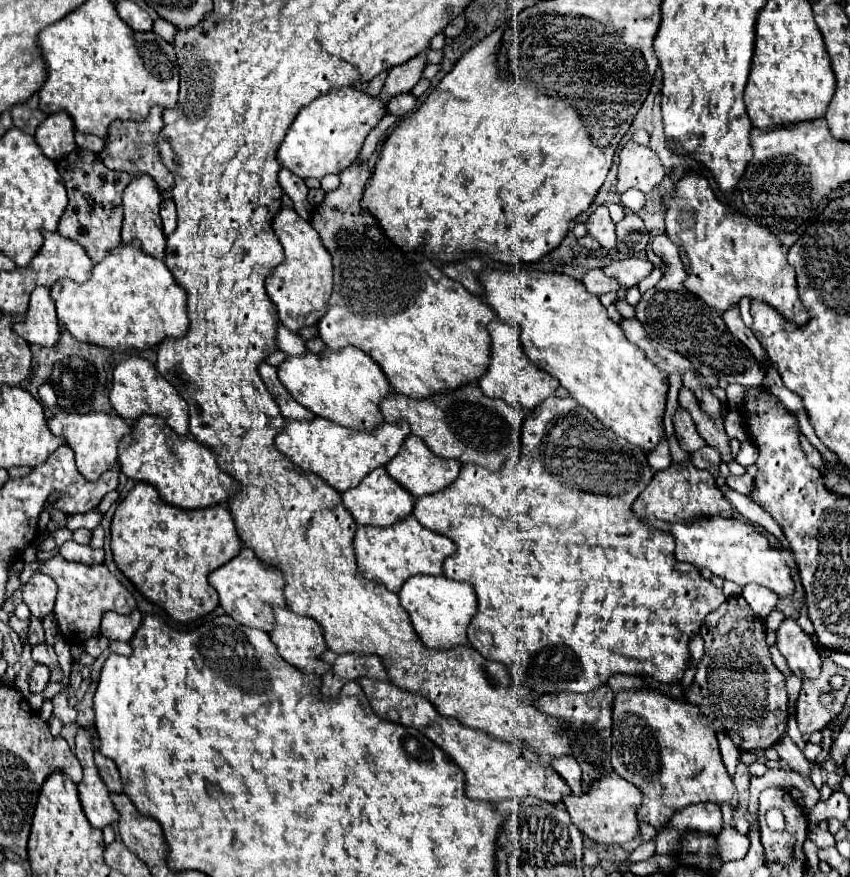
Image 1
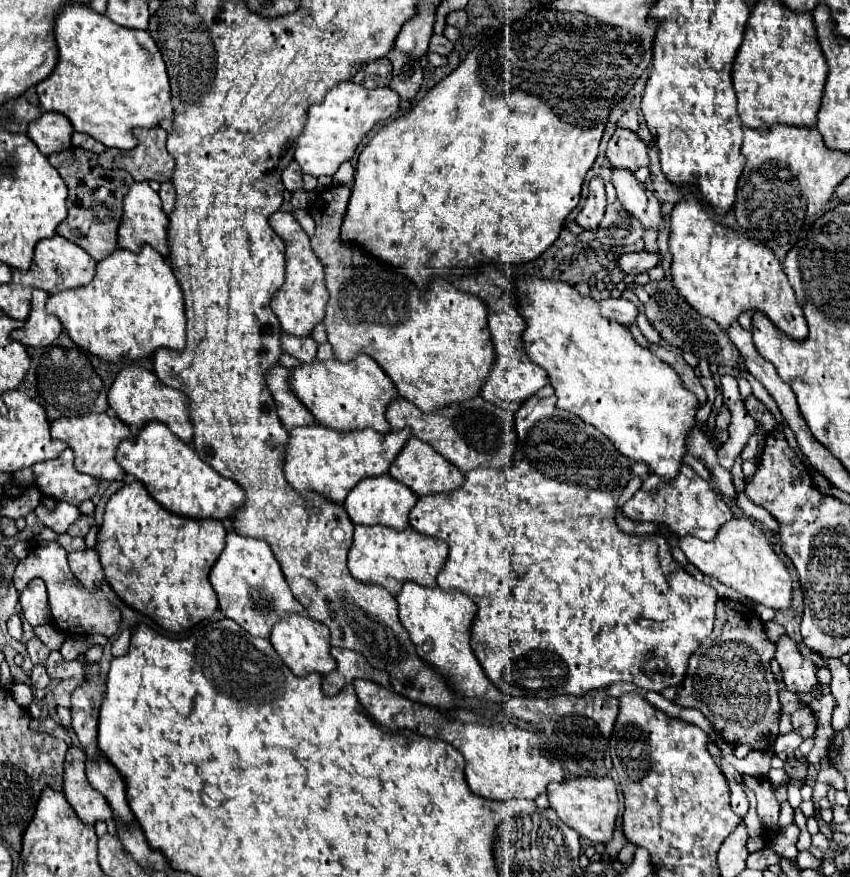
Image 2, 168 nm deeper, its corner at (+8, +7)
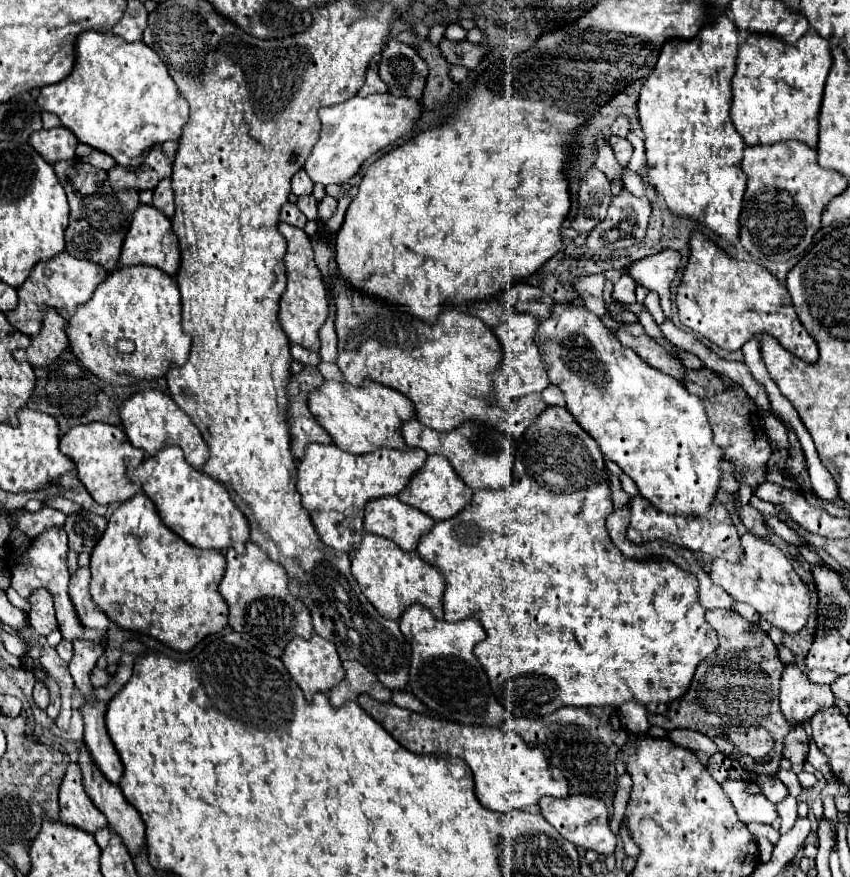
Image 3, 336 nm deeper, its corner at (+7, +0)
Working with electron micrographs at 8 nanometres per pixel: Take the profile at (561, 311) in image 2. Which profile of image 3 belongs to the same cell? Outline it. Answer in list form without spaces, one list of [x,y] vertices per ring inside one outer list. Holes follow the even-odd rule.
[[[554,305],[552,309],[552,315],[550,319],[544,321],[544,327],[540,323],[538,327],[538,335],[536,335],[536,345],[540,347],[540,353],[542,353],[542,359],[544,359],[544,365],[546,365],[546,371],[548,371],[548,377],[550,377],[550,383],[560,387],[564,397],[566,397],[566,409],[572,413],[572,417],[576,419],[576,423],[598,443],[600,451],[610,459],[614,461],[638,487],[640,495],[650,501],[658,511],[662,513],[668,513],[668,515],[682,515],[682,517],[694,517],[694,515],[702,515],[706,513],[714,499],[716,499],[716,493],[720,489],[720,475],[722,475],[722,469],[720,469],[720,461],[724,457],[722,449],[712,441],[712,429],[710,429],[710,423],[708,423],[708,417],[706,417],[706,409],[704,409],[704,403],[700,397],[696,395],[690,395],[684,385],[674,379],[672,375],[666,375],[666,373],[658,373],[656,369],[648,367],[636,353],[632,353],[630,349],[622,349],[622,345],[618,345],[618,341],[614,341],[612,333],[608,327],[604,327],[604,323],[594,315],[590,313],[584,305],[580,307],[572,307],[572,305]]]

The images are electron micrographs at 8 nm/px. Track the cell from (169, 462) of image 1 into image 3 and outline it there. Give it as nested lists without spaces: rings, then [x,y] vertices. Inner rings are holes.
[[[166,447],[156,457],[148,457],[134,473],[130,473],[130,477],[142,483],[144,493],[152,499],[168,529],[180,535],[192,547],[216,551],[234,547],[240,555],[246,551],[250,533],[246,519],[230,501],[224,485],[218,485],[218,481],[206,473],[190,467],[180,447]]]

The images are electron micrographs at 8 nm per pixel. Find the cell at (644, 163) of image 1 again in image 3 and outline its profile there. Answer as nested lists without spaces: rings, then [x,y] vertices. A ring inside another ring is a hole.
[[[610,135],[608,141],[610,141],[610,147],[614,149],[614,155],[616,155],[618,163],[622,167],[626,167],[628,161],[630,161],[630,157],[632,157],[632,145],[630,145],[630,141],[624,139],[624,137],[616,137],[616,135]]]

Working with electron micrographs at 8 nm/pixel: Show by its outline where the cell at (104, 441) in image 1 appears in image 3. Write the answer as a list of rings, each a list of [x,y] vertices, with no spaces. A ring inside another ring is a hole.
[[[86,423],[72,427],[62,439],[60,439],[60,451],[70,457],[76,463],[78,479],[88,489],[92,499],[98,505],[110,505],[110,503],[124,503],[136,493],[140,493],[140,487],[132,483],[126,475],[126,463],[130,455],[134,453],[134,447],[130,445],[126,433],[122,427],[110,425],[110,423]]]

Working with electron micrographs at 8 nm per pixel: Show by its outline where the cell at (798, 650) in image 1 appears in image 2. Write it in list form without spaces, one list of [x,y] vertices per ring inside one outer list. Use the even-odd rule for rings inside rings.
[[[789,634],[779,636],[775,646],[775,660],[781,666],[787,688],[791,692],[809,692],[817,684],[817,666],[801,654],[797,642]]]

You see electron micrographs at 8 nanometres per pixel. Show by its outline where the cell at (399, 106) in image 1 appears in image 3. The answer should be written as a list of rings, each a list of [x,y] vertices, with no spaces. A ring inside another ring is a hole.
[[[390,39],[382,51],[378,75],[388,85],[388,91],[392,95],[420,99],[426,85],[428,69],[414,47],[398,39]]]

